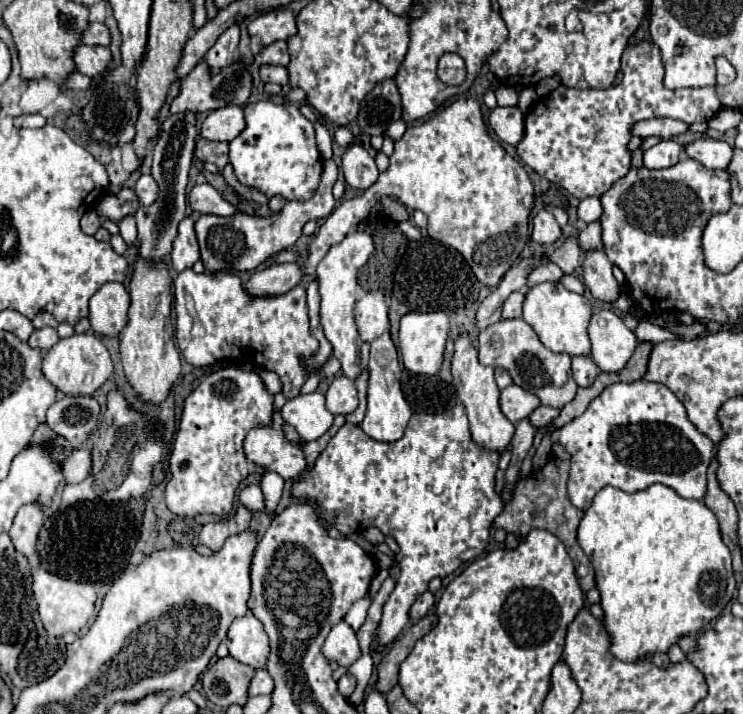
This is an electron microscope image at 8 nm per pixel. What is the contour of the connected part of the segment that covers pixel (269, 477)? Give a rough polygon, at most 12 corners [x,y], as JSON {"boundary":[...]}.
{"boundary":[[275,472],[261,476],[267,512],[273,512],[281,492],[283,478]]}

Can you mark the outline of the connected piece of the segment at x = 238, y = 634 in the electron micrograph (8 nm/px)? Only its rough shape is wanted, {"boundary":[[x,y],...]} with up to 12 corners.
{"boundary":[[251,612],[231,624],[229,654],[255,670],[267,666],[269,638]]}

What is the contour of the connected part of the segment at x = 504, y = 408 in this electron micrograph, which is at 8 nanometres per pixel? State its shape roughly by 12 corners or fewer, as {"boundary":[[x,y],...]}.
{"boundary":[[521,386],[501,390],[501,412],[517,424],[541,402]]}

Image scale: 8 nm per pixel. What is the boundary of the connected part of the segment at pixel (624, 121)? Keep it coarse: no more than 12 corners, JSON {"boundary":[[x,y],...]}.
{"boundary":[[629,44],[623,80],[525,114],[519,158],[575,198],[629,172],[631,126],[709,122],[713,88],[665,88],[661,50]]}

